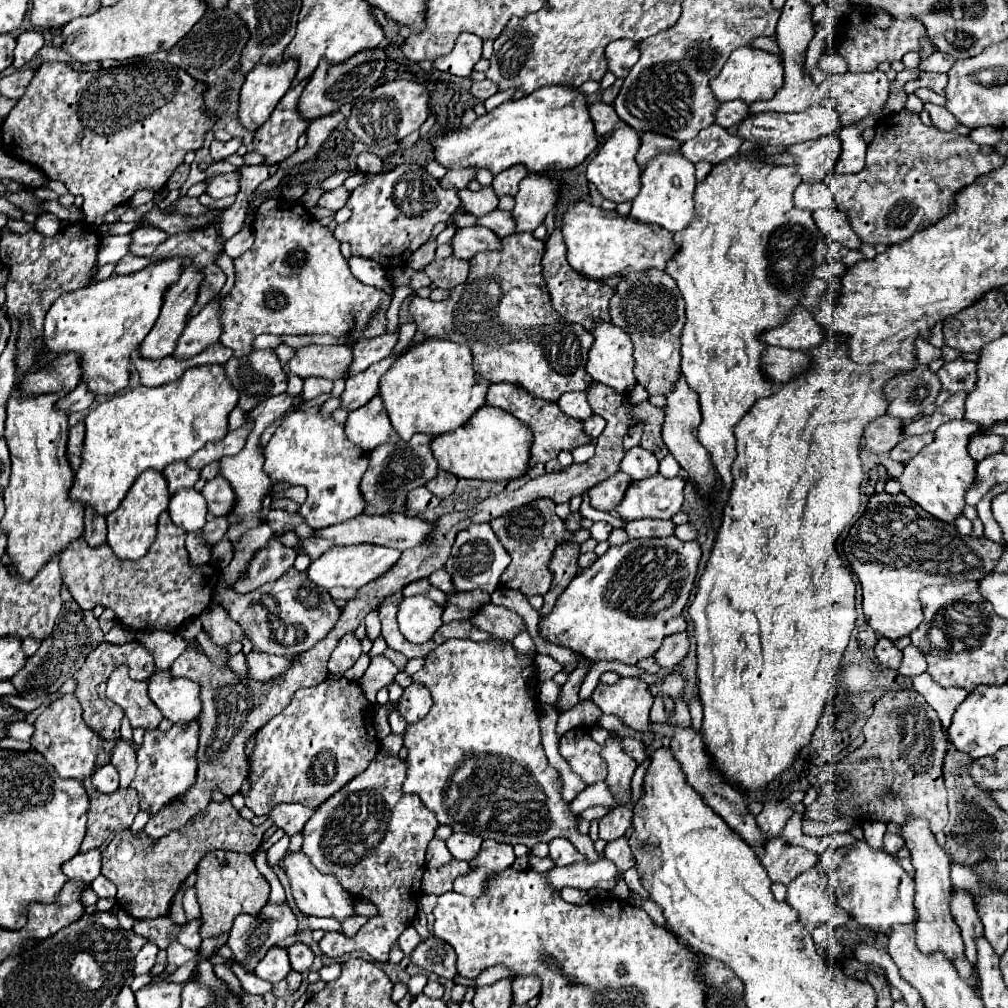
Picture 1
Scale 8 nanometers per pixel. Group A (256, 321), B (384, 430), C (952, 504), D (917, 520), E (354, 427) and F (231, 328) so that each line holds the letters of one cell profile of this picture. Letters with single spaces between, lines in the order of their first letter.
A F
B E
C
D

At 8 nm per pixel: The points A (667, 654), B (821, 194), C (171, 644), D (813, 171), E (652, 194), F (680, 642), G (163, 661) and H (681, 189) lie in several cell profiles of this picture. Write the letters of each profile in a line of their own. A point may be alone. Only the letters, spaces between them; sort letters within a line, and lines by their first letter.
A F
B
C G
D
E H

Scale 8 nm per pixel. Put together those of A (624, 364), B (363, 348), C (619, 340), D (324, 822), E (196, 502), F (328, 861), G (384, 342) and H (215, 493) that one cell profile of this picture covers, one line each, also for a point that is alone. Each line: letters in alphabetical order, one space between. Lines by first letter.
A C
B G
D F
E
H

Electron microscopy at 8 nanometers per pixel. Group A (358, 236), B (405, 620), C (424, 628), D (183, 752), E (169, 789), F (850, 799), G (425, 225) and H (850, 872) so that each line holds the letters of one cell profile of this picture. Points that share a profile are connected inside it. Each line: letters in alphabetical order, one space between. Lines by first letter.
A G
B C
D E
F
H

